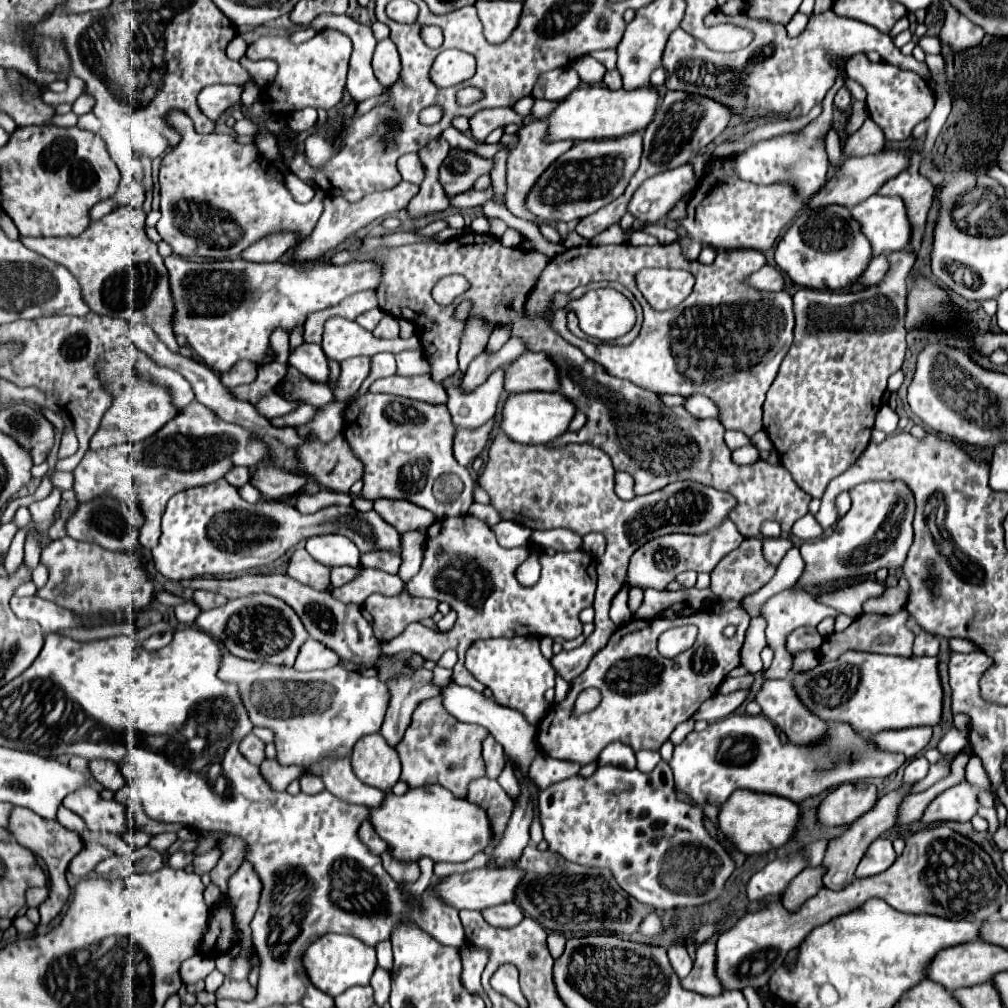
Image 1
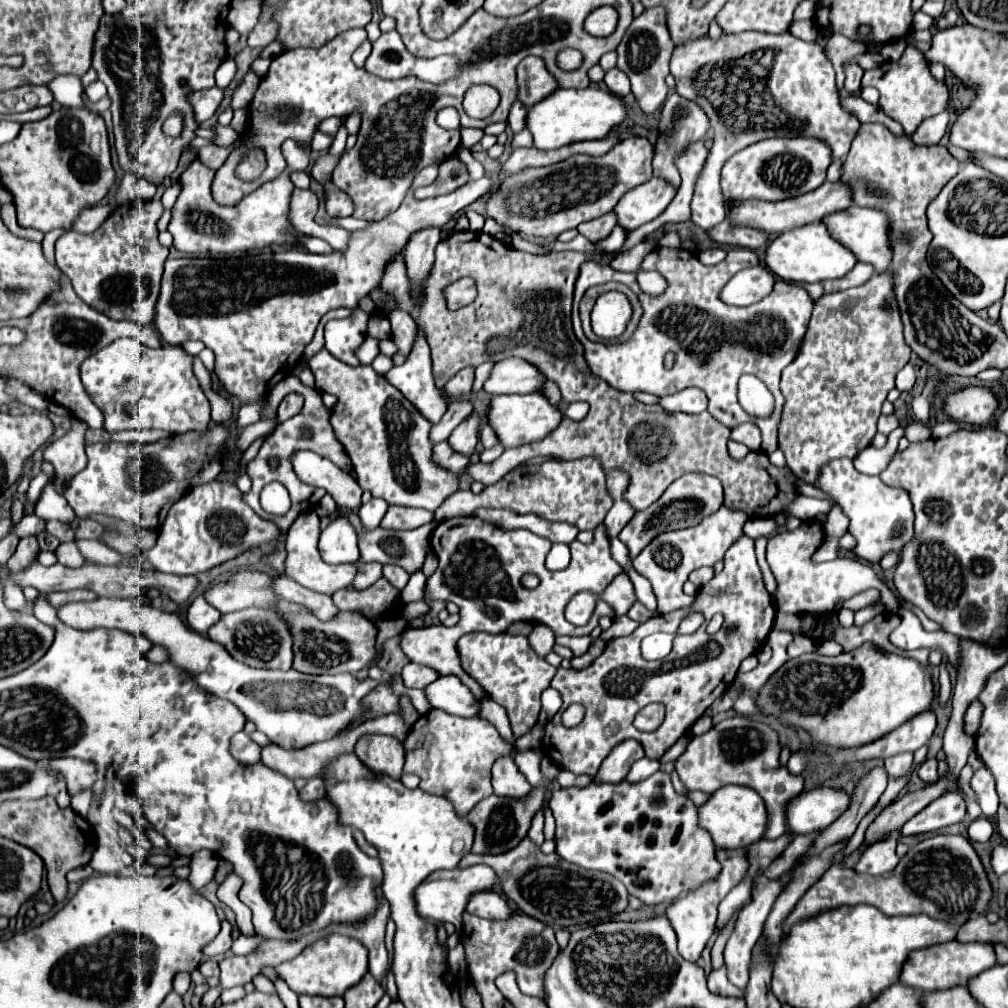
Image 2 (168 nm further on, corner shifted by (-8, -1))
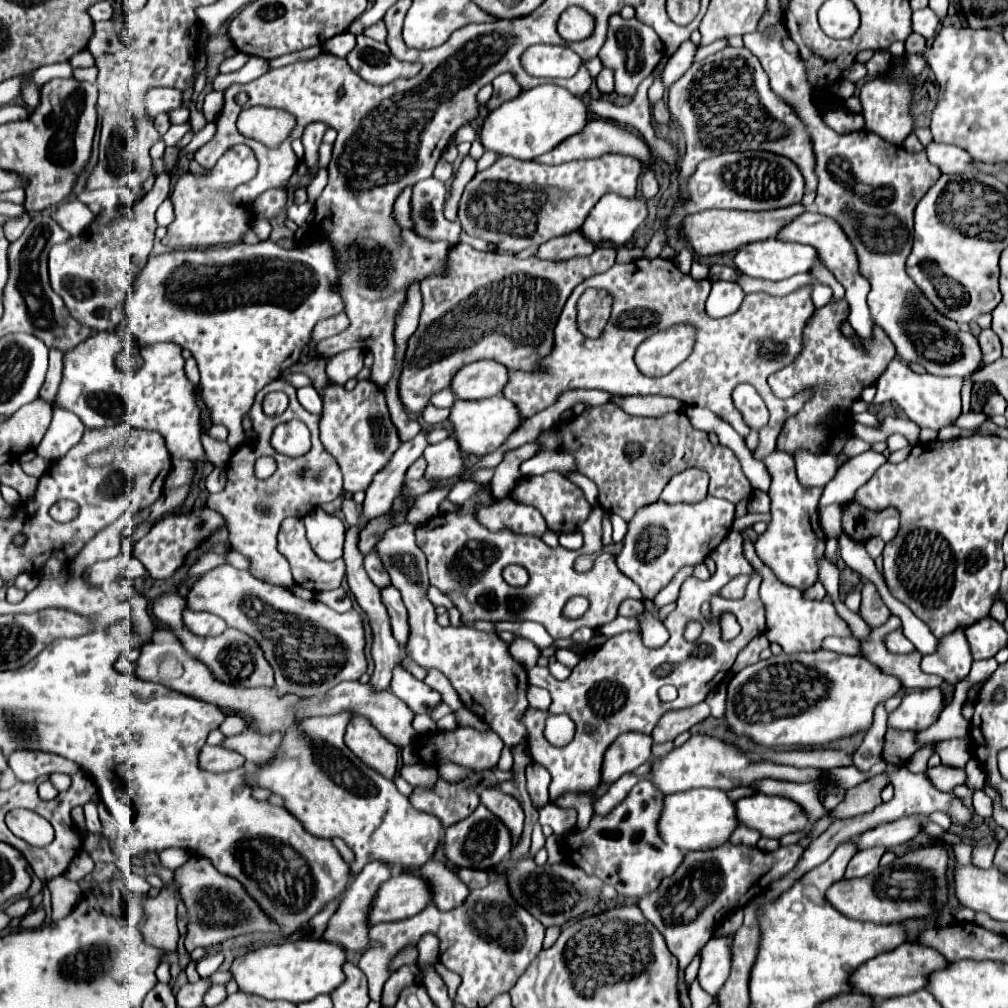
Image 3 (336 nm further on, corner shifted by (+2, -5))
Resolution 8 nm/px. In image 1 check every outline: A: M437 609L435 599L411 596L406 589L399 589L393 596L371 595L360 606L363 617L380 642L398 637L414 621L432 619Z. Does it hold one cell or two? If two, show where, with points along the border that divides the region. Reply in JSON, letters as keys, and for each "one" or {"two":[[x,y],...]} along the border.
{"A":"one"}

